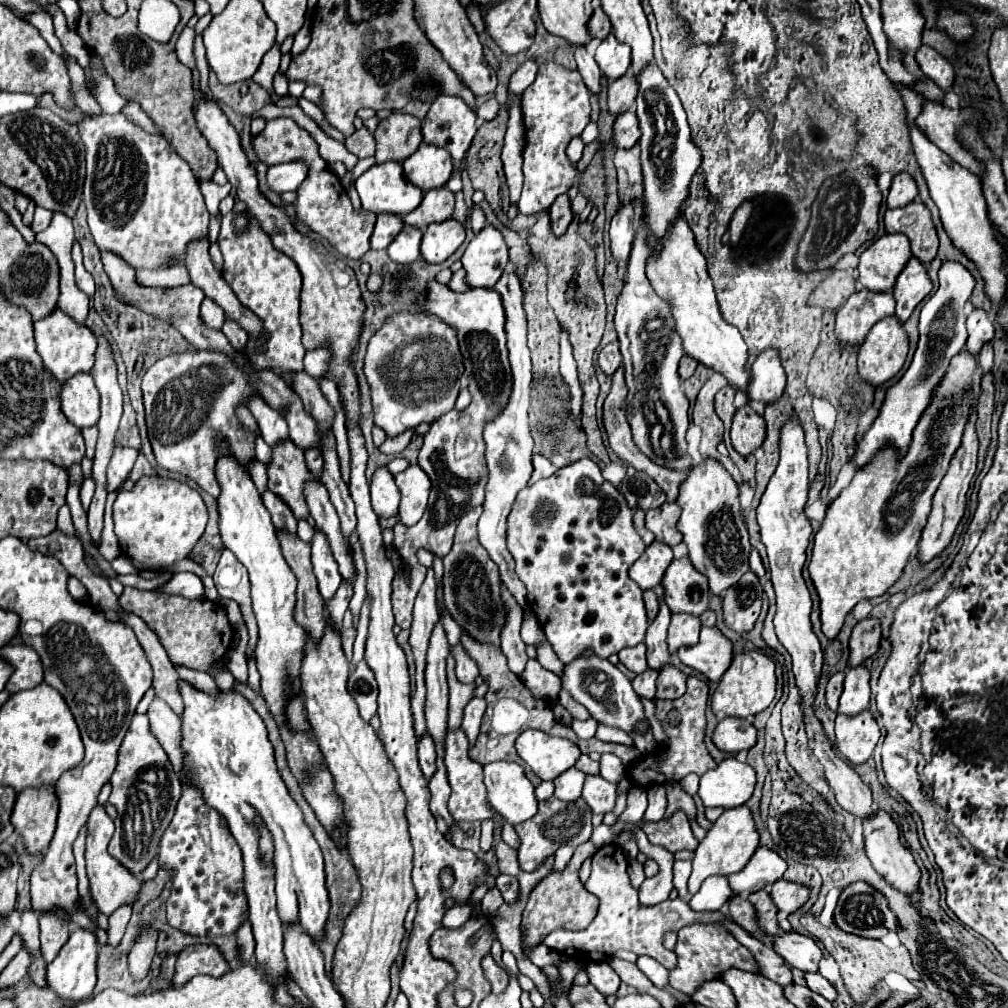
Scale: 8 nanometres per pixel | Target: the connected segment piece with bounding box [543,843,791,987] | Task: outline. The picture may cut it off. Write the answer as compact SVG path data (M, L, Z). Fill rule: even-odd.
M609 843L593 855L593 869L591 869L591 877L585 883L585 889L599 899L599 913L593 919L593 923L583 931L559 929L559 931L549 933L543 939L545 945L549 945L551 949L555 949L563 955L571 955L571 957L581 959L581 961L603 961L603 959L609 959L611 955L615 955L617 951L625 949L625 951L633 951L635 955L651 955L659 963L665 963L667 969L673 969L677 965L677 955L675 955L675 951L669 951L663 945L665 935L669 931L677 933L681 927L693 925L693 923L717 923L717 925L725 927L725 931L729 931L733 937L737 937L739 943L749 947L749 951L753 951L753 959L757 959L757 971L763 977L767 977L767 979L771 979L783 987L791 983L791 971L789 971L787 963L769 945L761 943L759 939L753 939L753 935L749 935L749 931L745 931L743 927L737 927L737 923L727 919L721 911L699 913L699 911L693 911L679 897L667 899L655 907L641 905L641 901L637 897L637 889L633 889L629 883L627 857L625 857L625 851L621 845ZM667 915L677 915L677 919L675 919L675 923L671 923L671 927L667 925Z

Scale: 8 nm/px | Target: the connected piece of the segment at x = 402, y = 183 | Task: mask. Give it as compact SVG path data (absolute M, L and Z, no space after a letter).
M395 161L373 165L355 181L355 187L363 209L377 215L407 215L423 199L423 191L405 179L401 163Z

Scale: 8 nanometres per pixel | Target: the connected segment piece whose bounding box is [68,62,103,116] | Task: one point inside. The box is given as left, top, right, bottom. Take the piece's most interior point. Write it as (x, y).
(83, 99)

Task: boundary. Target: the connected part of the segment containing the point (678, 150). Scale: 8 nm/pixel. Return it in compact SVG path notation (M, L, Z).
M649 65L639 75L639 93L635 99L637 119L641 127L641 173L643 173L643 201L645 215L649 219L651 231L659 237L665 233L669 223L683 211L683 201L689 193L691 171L701 165L701 151L693 145L687 125L687 115L675 93L667 83L657 65Z

